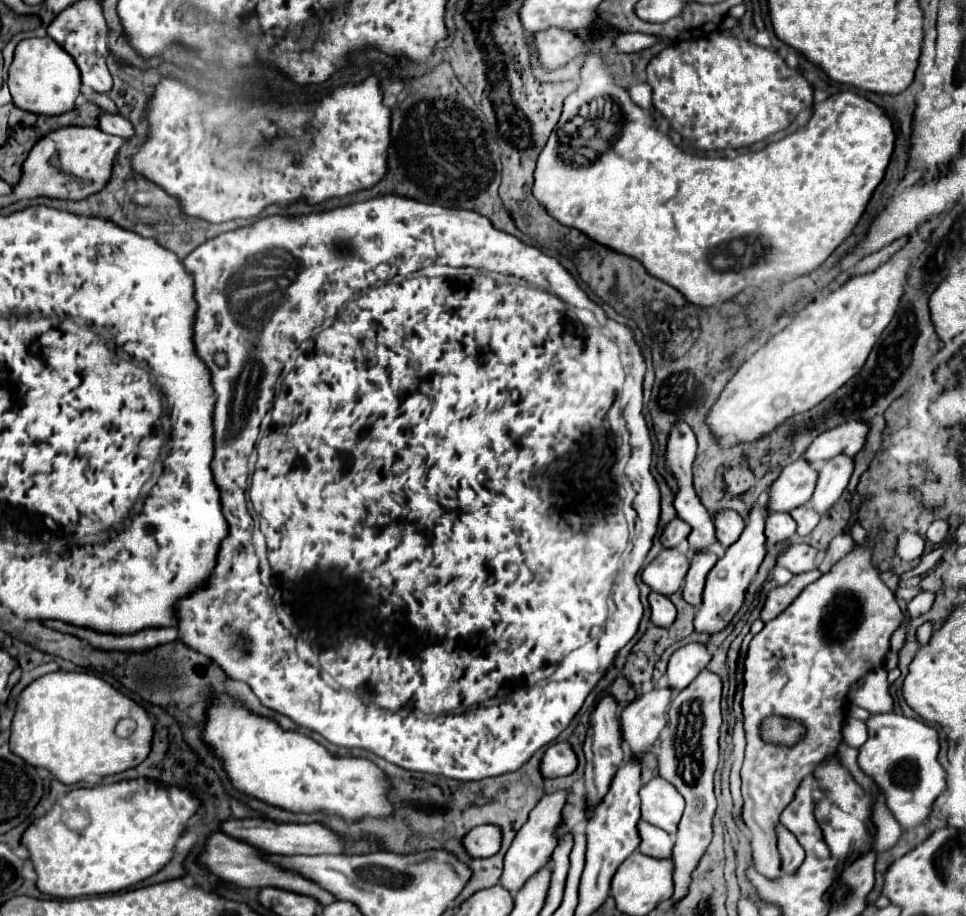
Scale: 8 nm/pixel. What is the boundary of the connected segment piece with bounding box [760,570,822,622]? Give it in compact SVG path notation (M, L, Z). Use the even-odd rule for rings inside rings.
M810 570L810 572L804 572L804 574L796 574L788 584L770 590L770 594L768 594L768 598L766 598L766 604L764 604L764 608L762 608L762 614L760 614L762 622L774 620L780 612L784 612L784 610L794 602L794 598L796 598L808 584L812 584L812 582L818 580L820 576L822 576L820 570Z

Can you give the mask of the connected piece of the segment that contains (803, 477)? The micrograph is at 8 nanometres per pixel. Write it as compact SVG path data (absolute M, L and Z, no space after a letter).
M804 458L788 464L782 474L772 482L768 492L768 508L790 512L802 504L806 504L816 486L816 468Z

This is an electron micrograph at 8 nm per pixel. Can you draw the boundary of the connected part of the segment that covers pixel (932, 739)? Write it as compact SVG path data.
M894 712L874 714L866 724L870 736L860 748L858 764L886 792L888 806L902 830L910 830L928 818L934 800L946 788L946 770L938 762L938 734L924 722Z

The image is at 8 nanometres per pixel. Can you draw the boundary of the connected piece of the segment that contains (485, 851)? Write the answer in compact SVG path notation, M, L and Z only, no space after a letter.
M486 824L486 826L472 828L464 836L462 844L470 858L490 858L500 850L500 838L502 838L500 828Z

